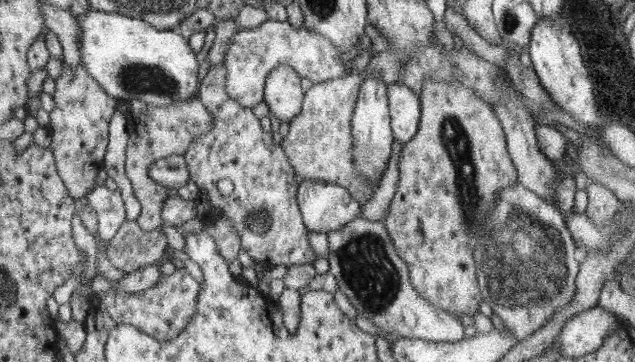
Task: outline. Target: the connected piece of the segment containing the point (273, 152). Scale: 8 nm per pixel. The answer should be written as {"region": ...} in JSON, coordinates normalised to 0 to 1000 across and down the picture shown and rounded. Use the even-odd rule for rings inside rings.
{"region":[[[353,177],[332,185],[317,227],[312,273],[331,315],[335,318],[335,351],[328,370],[312,376],[299,392],[299,403],[288,428],[298,481],[313,517],[312,541],[324,536],[331,577],[350,602],[362,602],[372,638],[380,655],[380,682],[387,685],[391,704],[405,724],[420,721],[425,732],[472,732],[491,729],[499,713],[485,663],[485,633],[479,622],[477,599],[468,561],[468,522],[471,500],[465,494],[465,472],[446,412],[439,412],[430,390],[428,367],[413,356],[406,329],[406,307],[381,296],[356,254],[359,199]],[[356,494],[365,506],[365,528],[350,539],[343,525],[343,500]]]}

